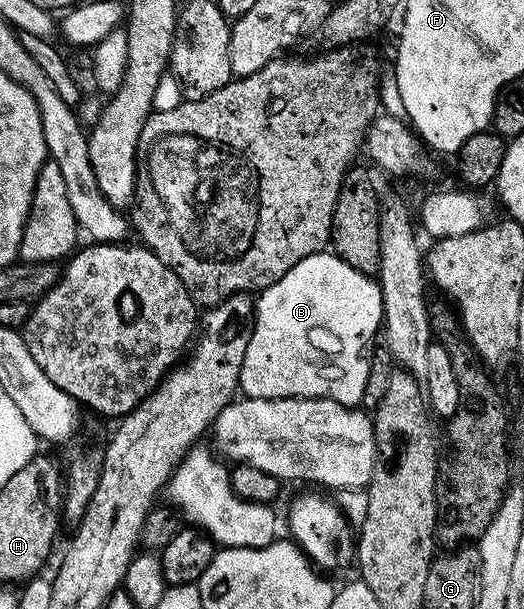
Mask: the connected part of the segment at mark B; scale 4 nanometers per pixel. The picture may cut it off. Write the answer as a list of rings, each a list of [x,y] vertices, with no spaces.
[[[327,250],[317,252],[294,266],[275,284],[263,288],[256,300],[254,318],[250,329],[250,341],[244,354],[244,366],[240,370],[240,388],[249,398],[324,398],[337,404],[347,406],[361,405],[362,395],[364,394],[364,382],[368,382],[368,370],[370,369],[370,354],[372,345],[383,327],[382,322],[382,288],[373,275],[366,275],[358,269],[353,269],[348,262],[344,262],[341,257]]]

